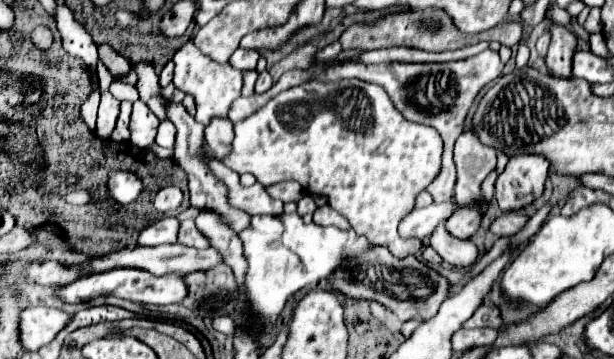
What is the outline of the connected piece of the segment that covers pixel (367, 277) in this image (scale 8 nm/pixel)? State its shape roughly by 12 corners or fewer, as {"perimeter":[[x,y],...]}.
{"perimeter":[[386,247],[350,259],[336,291],[400,321],[430,319],[450,281]]}

